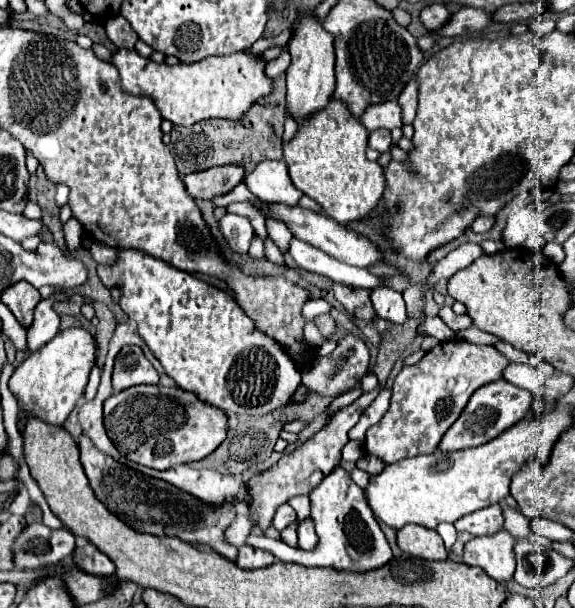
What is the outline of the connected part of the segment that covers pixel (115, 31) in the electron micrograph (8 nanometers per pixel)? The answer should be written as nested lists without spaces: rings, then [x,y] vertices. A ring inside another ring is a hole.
[[[115,16],[103,24],[107,38],[117,46],[117,48],[133,48],[137,42],[137,34],[131,30],[129,22],[123,16]]]

